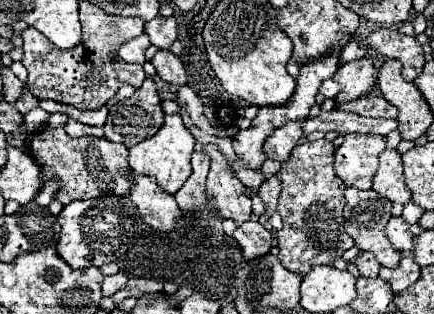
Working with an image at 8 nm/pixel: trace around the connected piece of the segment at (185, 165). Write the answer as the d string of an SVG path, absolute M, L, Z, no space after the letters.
M178 113L166 115L160 131L154 137L150 137L150 139L134 145L134 147L130 147L128 163L130 163L130 167L138 175L150 175L150 177L154 177L158 181L158 185L166 193L174 195L184 185L184 181L190 177L190 173L192 173L190 157L192 157L192 151L194 151L194 143L196 141L190 135L190 131L184 127L180 115Z

